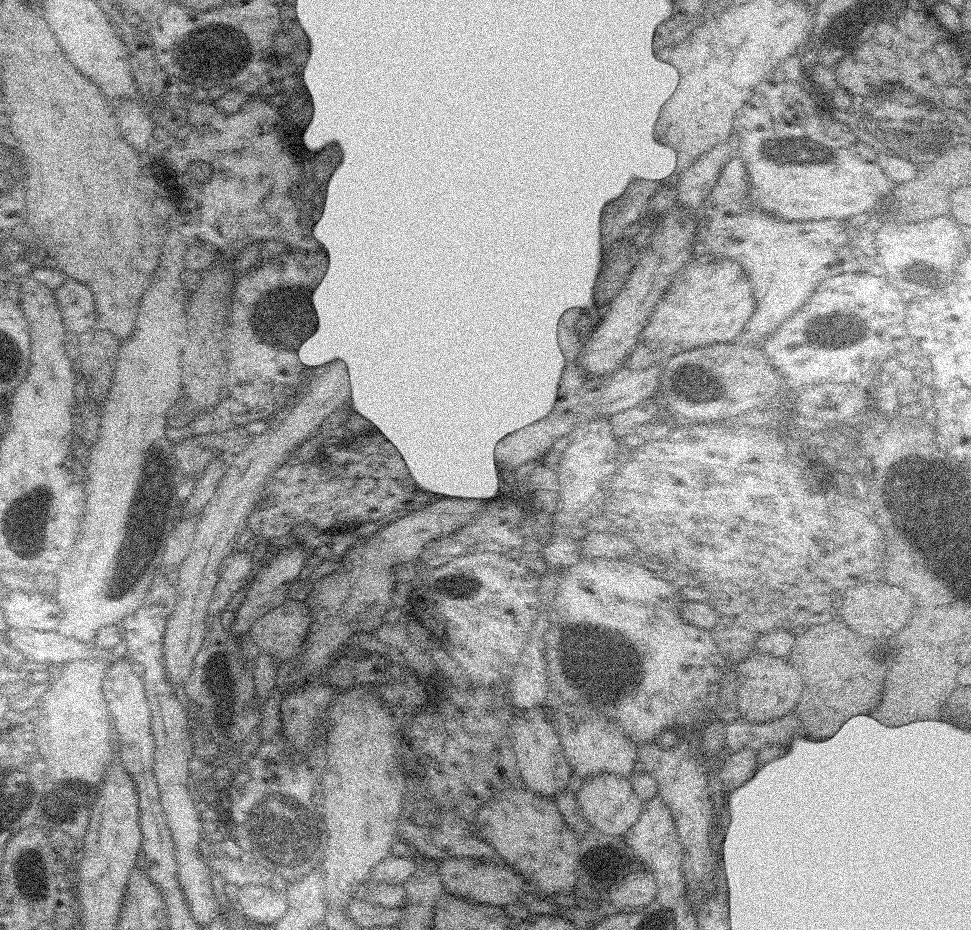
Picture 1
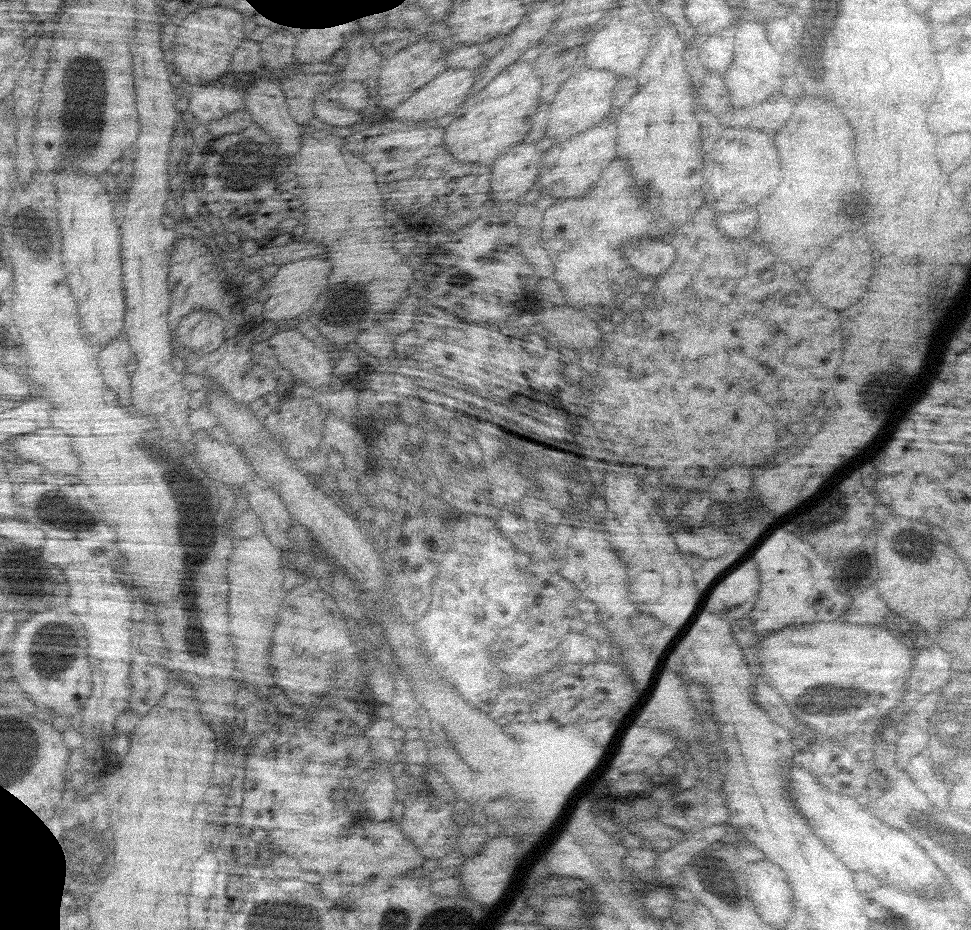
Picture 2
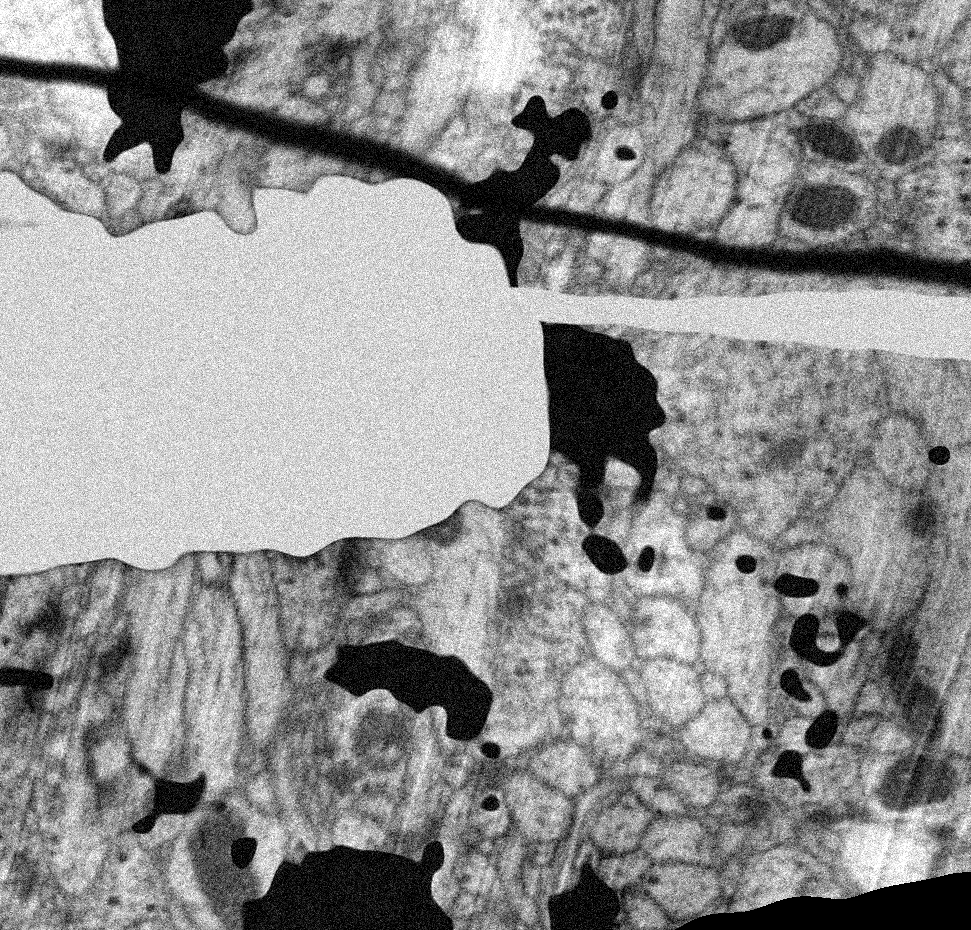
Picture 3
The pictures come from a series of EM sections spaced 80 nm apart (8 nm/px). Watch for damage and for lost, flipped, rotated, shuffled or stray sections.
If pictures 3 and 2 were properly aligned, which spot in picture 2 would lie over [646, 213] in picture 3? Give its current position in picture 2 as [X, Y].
[691, 586]

